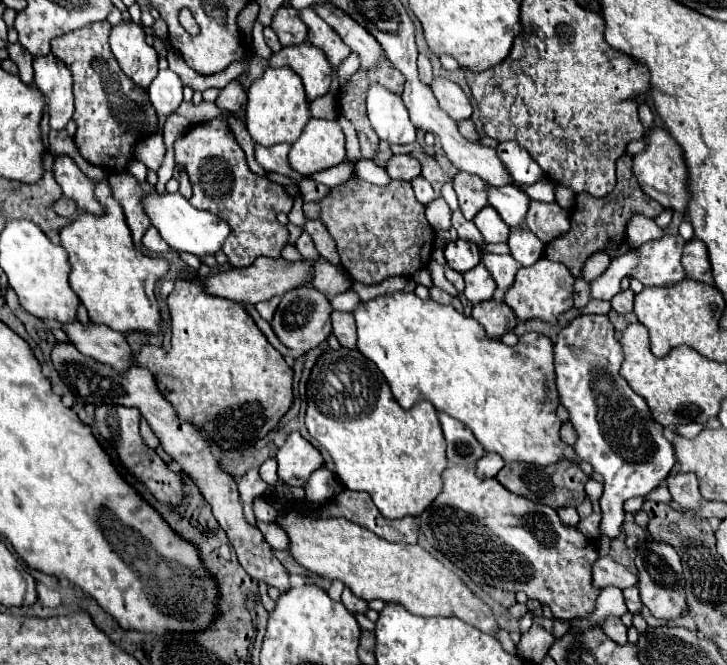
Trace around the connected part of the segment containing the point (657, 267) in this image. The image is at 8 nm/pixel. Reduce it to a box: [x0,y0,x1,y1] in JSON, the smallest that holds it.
[632,235,686,287]

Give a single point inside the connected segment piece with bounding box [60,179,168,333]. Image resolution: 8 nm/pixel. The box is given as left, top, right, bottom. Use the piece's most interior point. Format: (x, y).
(115, 282)

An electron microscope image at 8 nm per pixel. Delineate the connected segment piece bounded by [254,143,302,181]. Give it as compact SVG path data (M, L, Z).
M280 143L280 145L272 145L272 147L264 147L264 145L258 145L254 147L256 151L256 161L266 169L266 171L272 171L272 173L280 173L280 175L288 175L288 177L294 177L296 181L300 181L302 177L290 169L288 165L288 151L290 151L290 145L288 143Z

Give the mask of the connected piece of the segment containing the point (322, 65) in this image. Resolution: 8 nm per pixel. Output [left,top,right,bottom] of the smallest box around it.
[270,43,332,101]

